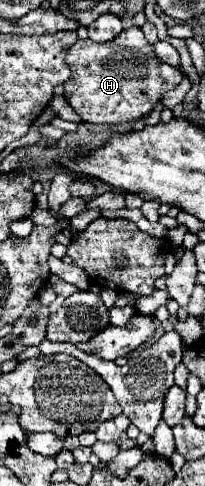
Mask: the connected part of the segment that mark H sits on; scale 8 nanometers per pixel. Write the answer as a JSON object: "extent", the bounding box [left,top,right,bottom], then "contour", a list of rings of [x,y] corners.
{"extent":[65,27,183,125],"contour":[[[139,27],[125,29],[109,43],[79,39],[67,51],[67,63],[73,75],[65,83],[65,99],[79,113],[79,117],[89,123],[117,125],[141,119],[149,115],[155,103],[159,103],[163,95],[177,87],[183,79],[179,67],[165,65],[157,59],[153,45],[143,37]]]}

